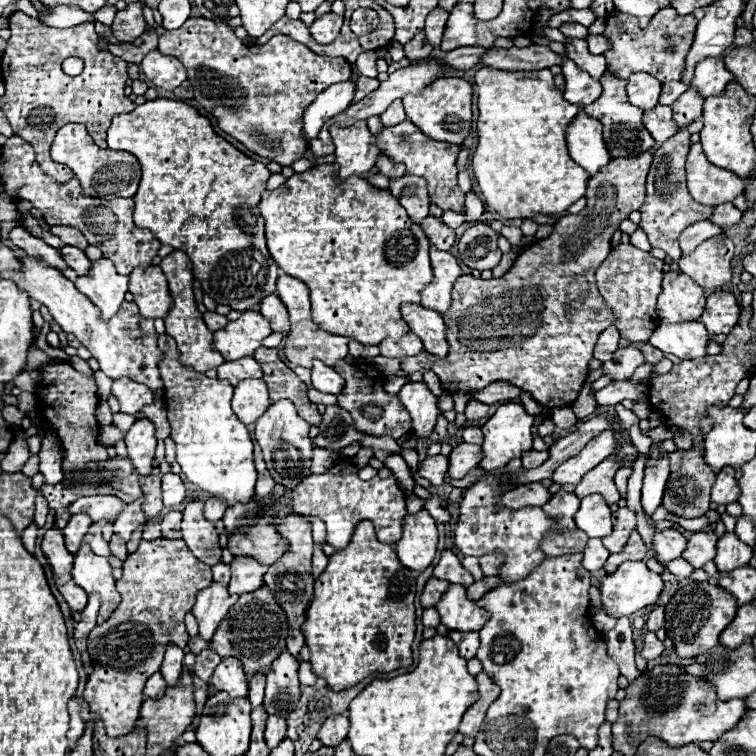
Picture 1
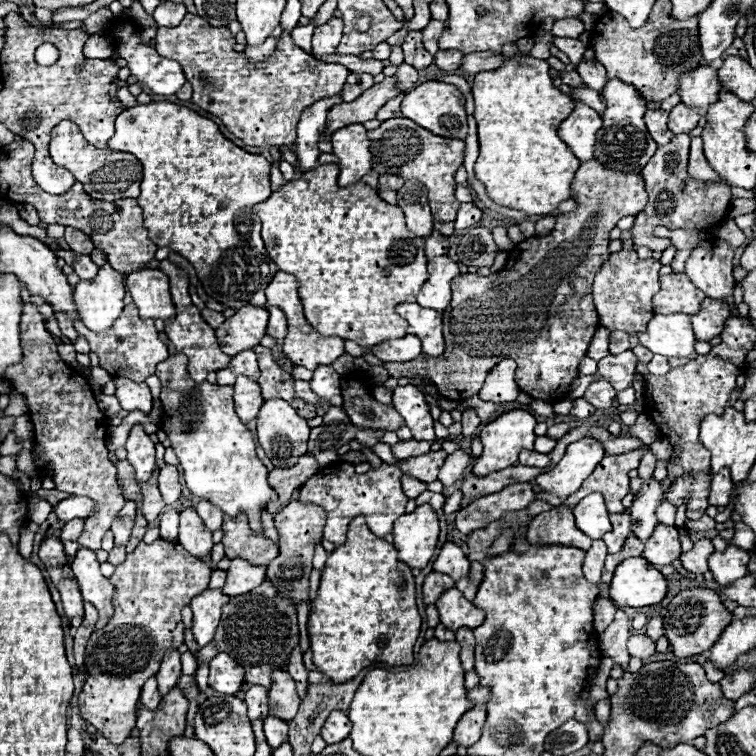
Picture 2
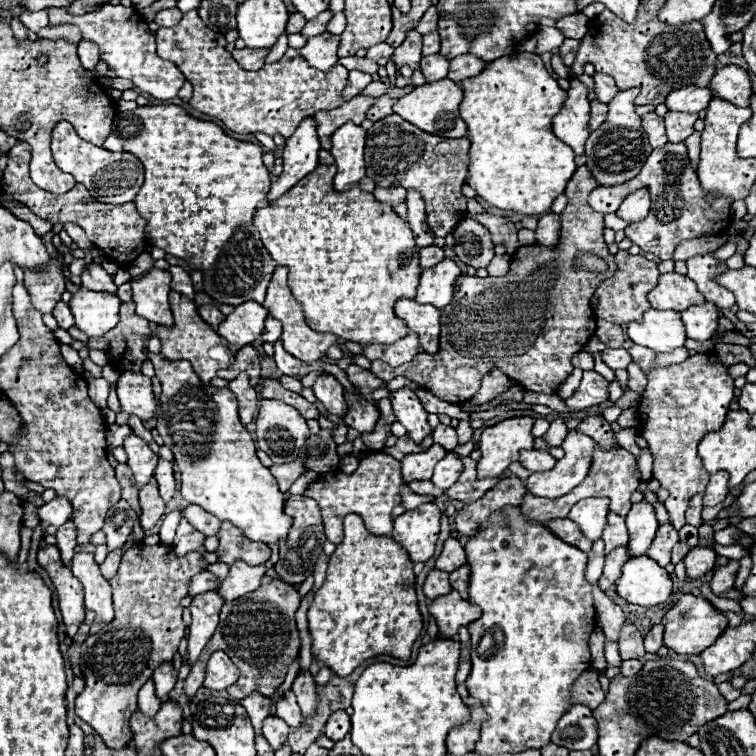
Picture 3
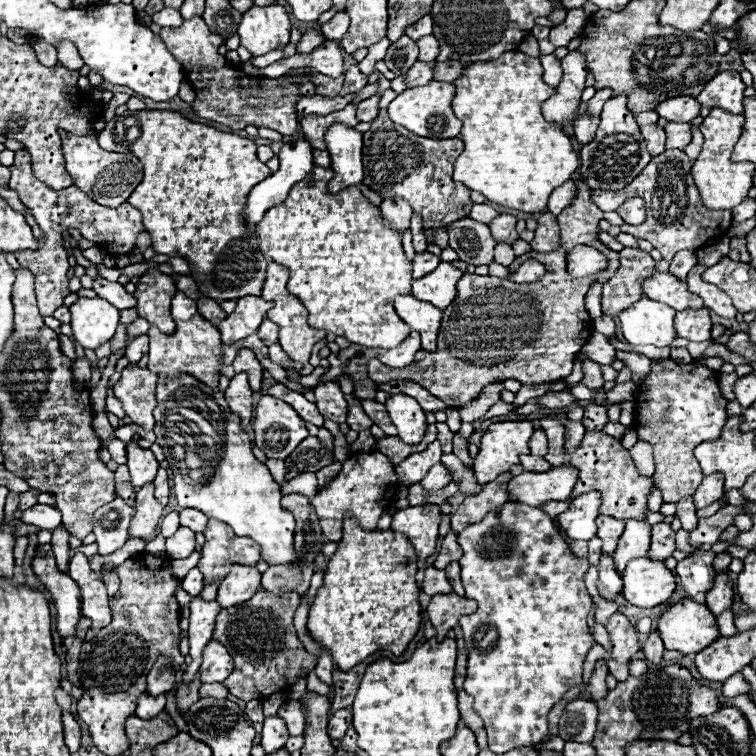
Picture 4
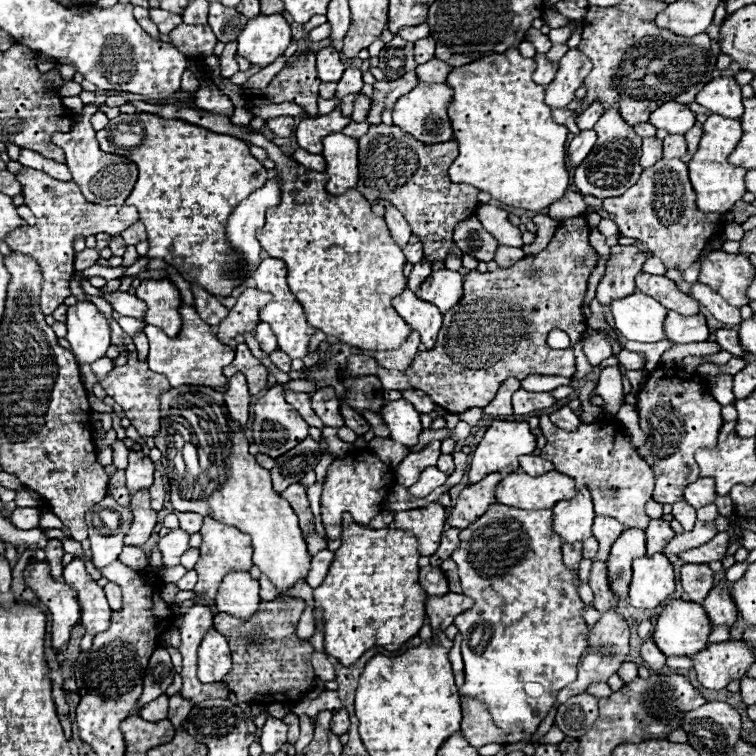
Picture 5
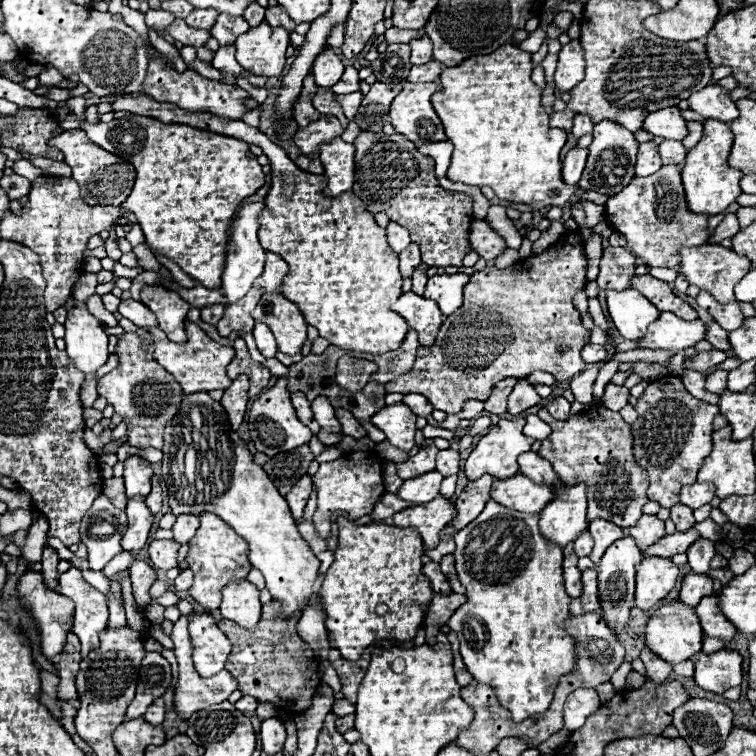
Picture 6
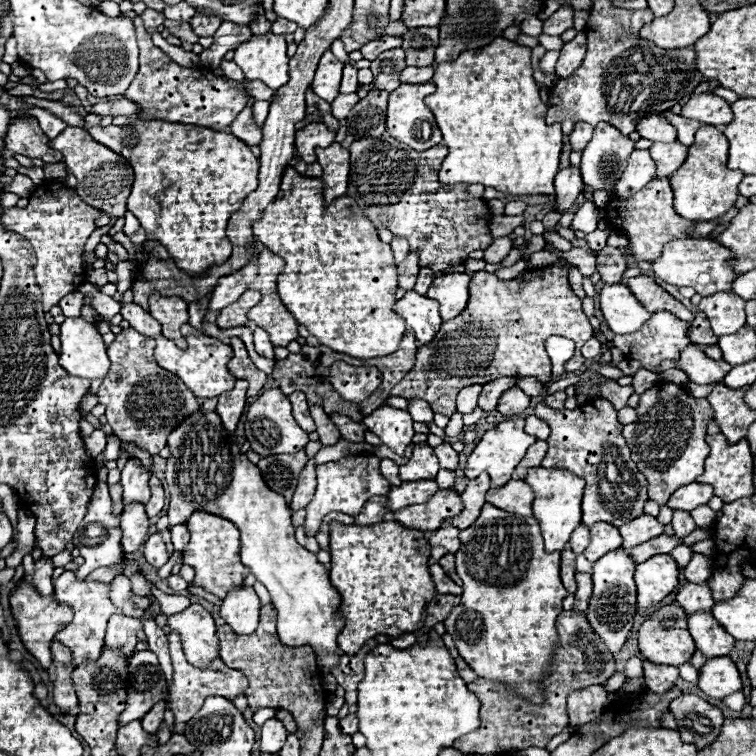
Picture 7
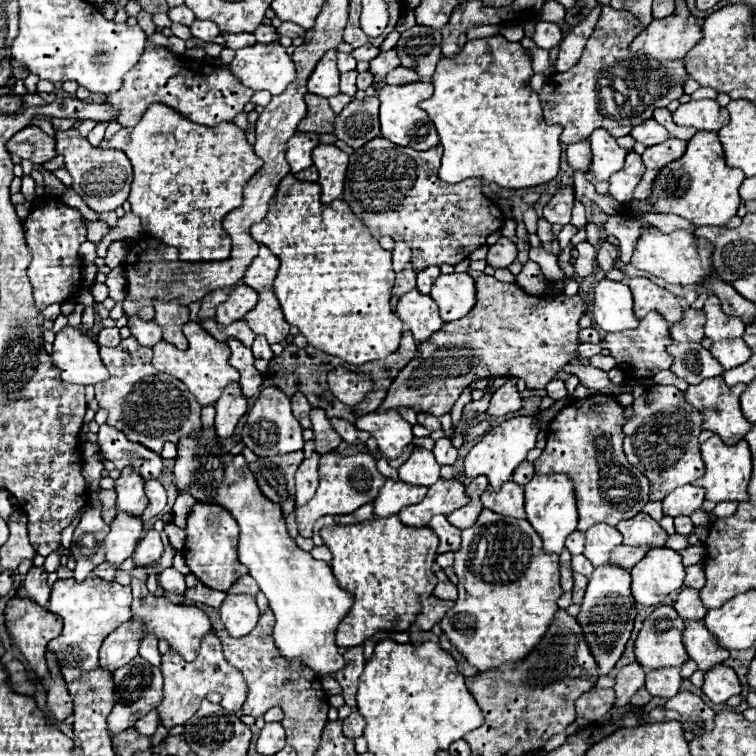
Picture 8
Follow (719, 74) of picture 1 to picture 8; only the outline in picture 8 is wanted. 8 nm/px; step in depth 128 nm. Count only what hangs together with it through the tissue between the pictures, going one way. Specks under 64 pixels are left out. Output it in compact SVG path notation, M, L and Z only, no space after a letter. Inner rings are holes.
M652 118L634 126L630 136L636 140L636 142L642 142L646 146L654 146L654 144L662 144L670 138L670 134L666 134L666 128L664 126L658 126L658 122L654 122Z

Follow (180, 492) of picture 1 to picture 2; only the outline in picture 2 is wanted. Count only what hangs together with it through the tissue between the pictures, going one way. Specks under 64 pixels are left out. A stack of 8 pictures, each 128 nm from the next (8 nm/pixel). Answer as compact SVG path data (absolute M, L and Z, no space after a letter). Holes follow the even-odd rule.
M166 464L160 470L158 476L158 484L160 484L160 492L166 504L174 504L180 498L180 478L178 478L178 470L170 464Z

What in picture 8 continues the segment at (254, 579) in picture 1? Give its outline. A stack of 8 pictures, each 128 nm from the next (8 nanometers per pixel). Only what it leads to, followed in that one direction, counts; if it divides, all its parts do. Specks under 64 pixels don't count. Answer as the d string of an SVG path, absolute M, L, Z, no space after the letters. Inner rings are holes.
M230 594L220 606L220 618L234 638L250 634L256 628L258 614L256 598L250 594Z

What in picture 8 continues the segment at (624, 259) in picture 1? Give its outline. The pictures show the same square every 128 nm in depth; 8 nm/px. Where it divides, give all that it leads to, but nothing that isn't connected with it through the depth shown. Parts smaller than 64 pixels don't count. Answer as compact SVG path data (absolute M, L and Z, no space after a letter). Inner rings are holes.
M606 240L600 244L600 248L598 248L598 256L596 256L596 260L598 260L598 266L604 270L604 272L608 272L608 270L612 270L614 266L616 266L616 262L618 262L618 246L612 246L612 244L608 244Z

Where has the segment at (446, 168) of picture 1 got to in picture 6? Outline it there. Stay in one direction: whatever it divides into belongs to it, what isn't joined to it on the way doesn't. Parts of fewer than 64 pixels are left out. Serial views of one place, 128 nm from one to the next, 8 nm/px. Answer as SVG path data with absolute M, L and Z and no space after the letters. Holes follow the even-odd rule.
M362 132L356 142L356 182L352 192L360 196L370 212L386 212L390 220L408 228L412 242L422 250L426 266L446 268L462 266L462 258L470 252L468 230L474 220L472 196L464 192L444 190L434 172L434 158L416 150L402 134L370 134Z

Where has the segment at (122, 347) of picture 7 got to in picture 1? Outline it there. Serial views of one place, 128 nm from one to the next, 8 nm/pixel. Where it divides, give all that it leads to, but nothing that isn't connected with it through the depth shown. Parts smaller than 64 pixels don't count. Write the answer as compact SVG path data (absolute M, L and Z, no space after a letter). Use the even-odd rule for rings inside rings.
M118 378L118 380L114 380L112 394L118 398L120 408L122 408L124 414L136 414L144 406L148 406L148 404L154 402L154 394L146 386L138 384L138 382L130 380L130 378Z

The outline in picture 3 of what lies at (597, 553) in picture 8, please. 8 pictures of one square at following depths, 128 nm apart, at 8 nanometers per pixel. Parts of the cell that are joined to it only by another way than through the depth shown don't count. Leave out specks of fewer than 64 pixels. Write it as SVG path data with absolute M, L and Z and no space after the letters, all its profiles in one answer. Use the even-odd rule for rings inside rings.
M614 512L608 514L608 526L602 534L602 540L606 542L606 552L612 552L616 550L618 546L624 546L626 544L626 538L628 538L628 532L626 532L626 520Z

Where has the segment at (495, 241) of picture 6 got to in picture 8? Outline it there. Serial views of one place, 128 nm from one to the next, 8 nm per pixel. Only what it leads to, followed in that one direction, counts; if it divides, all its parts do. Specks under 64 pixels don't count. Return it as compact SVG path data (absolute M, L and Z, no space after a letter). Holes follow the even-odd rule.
M500 238L494 246L488 248L488 264L494 268L508 268L516 260L518 248L510 238Z

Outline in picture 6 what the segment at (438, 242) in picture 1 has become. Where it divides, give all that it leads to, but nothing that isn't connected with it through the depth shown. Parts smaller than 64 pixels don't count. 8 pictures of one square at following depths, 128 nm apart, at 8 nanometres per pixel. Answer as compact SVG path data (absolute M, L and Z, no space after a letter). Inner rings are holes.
M420 264L420 266L414 270L414 274L412 274L412 292L418 294L418 296L422 296L422 290L424 290L426 280L428 280L426 270L428 270L428 266L426 266L426 264Z

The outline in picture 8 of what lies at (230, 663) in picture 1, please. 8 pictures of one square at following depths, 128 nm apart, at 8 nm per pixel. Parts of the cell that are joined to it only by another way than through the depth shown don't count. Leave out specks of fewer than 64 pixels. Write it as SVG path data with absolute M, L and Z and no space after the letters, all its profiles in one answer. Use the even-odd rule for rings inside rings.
M134 568L132 570L130 588L134 594L132 618L138 618L144 622L144 626L146 626L144 634L154 632L158 638L166 638L170 648L174 648L186 662L192 662L198 656L198 646L202 644L202 638L212 630L208 616L196 606L178 606L166 598L154 600L154 606L152 606L152 594L146 590L146 568Z

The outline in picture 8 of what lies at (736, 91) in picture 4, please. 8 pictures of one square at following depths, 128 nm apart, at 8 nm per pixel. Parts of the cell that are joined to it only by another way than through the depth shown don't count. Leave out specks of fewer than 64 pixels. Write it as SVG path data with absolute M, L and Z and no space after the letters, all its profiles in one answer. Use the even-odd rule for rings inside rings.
M704 98L704 100L690 100L688 104L682 104L674 112L674 122L680 126L694 126L696 130L710 130L718 132L726 122L730 120L730 114L724 106L720 106L716 100Z

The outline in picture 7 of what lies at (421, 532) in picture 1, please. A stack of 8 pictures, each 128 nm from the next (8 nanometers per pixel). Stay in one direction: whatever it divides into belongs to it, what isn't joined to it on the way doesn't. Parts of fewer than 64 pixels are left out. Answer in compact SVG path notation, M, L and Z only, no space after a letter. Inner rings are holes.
M438 490L430 502L424 504L424 510L418 512L418 506L406 506L394 512L394 520L406 528L414 528L420 532L438 530L444 520L454 518L464 508L460 496L454 490Z

